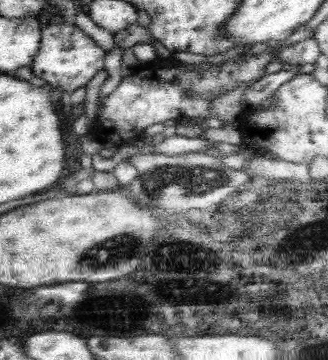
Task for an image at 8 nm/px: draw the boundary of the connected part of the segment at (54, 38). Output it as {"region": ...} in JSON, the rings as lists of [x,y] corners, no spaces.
{"region":[[[71,21],[43,25],[40,40],[40,49],[29,68],[35,77],[45,79],[57,95],[69,96],[79,88],[85,88],[93,77],[104,71],[105,50]]]}

